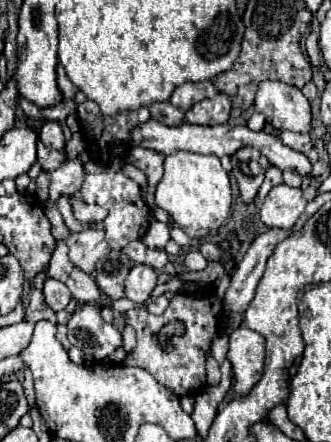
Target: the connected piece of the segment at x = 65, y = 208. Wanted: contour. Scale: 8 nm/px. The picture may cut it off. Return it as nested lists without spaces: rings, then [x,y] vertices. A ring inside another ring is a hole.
[[[60,197],[58,201],[58,209],[60,209],[60,213],[62,213],[62,217],[64,217],[64,221],[66,221],[66,225],[70,227],[70,231],[72,233],[76,233],[76,231],[80,231],[82,229],[82,223],[78,223],[76,219],[74,219],[74,215],[72,215],[72,205],[70,205],[70,197]]]

